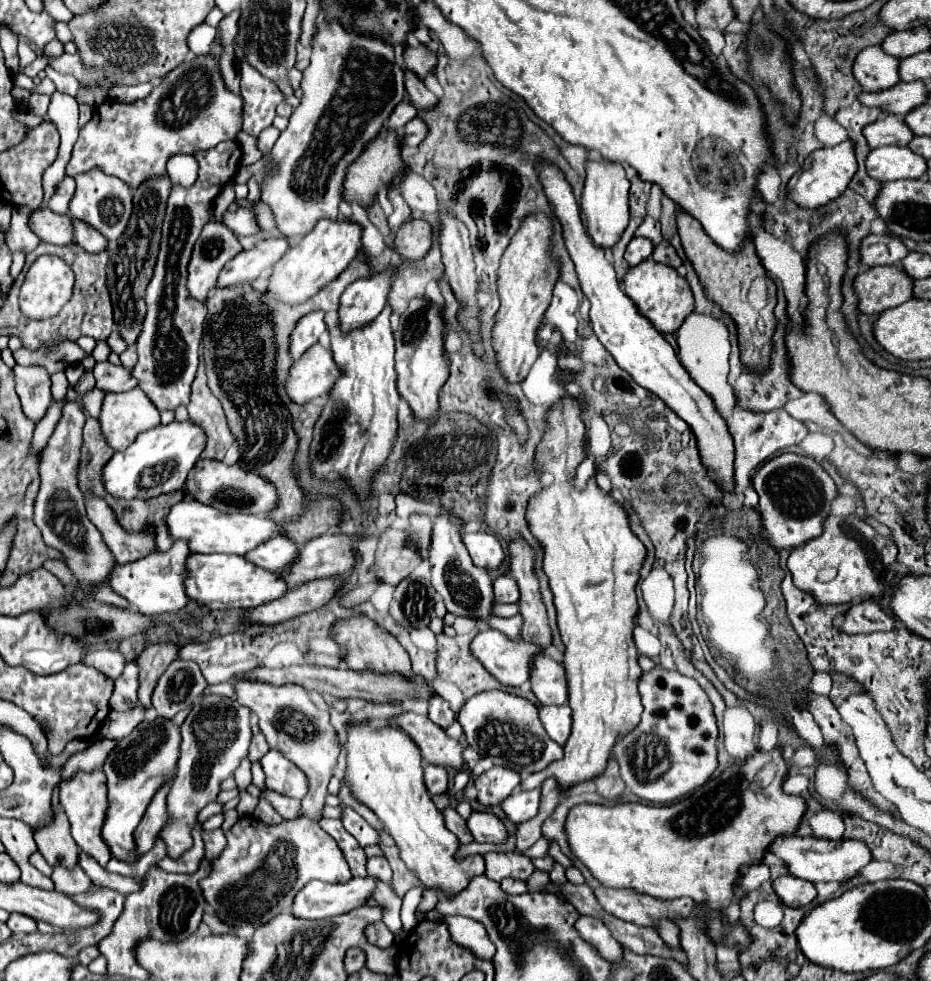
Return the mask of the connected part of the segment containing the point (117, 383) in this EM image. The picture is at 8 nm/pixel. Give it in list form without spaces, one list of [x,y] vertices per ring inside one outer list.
[[[99,362],[93,370],[97,388],[103,392],[127,392],[139,386],[139,380],[131,376],[131,370],[123,366],[113,366],[111,362]]]

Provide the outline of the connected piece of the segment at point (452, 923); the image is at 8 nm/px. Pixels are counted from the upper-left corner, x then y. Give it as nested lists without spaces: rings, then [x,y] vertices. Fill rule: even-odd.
[[[445,916],[445,922],[449,926],[453,940],[457,940],[457,944],[469,948],[479,958],[493,959],[496,947],[487,936],[485,926],[481,922],[465,916]]]

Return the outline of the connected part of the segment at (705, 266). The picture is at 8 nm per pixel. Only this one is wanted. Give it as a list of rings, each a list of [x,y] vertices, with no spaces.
[[[681,210],[677,214],[677,228],[679,228],[679,236],[685,248],[687,258],[691,260],[693,268],[697,270],[701,284],[707,290],[707,296],[711,300],[715,300],[717,304],[723,306],[723,310],[737,322],[739,328],[739,348],[741,348],[741,360],[745,364],[749,364],[749,368],[755,368],[757,372],[765,370],[769,364],[769,352],[771,352],[771,336],[775,332],[775,316],[773,316],[773,308],[775,308],[775,284],[771,282],[771,278],[767,278],[767,296],[769,302],[763,310],[753,310],[753,306],[747,300],[747,292],[751,288],[751,282],[757,276],[767,276],[765,268],[761,266],[757,254],[755,254],[755,246],[753,240],[747,238],[741,248],[737,252],[729,252],[729,250],[721,250],[721,246],[717,246],[707,232],[701,228],[699,220],[695,220],[693,216],[689,216],[685,210]]]

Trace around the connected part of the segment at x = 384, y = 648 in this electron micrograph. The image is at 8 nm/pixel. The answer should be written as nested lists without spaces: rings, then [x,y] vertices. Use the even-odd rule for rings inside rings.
[[[355,616],[351,620],[337,622],[331,632],[333,640],[345,648],[345,664],[347,668],[355,672],[375,672],[375,674],[401,674],[405,678],[415,678],[411,670],[409,654],[403,650],[403,646],[383,628],[379,628],[373,620],[367,616]]]

